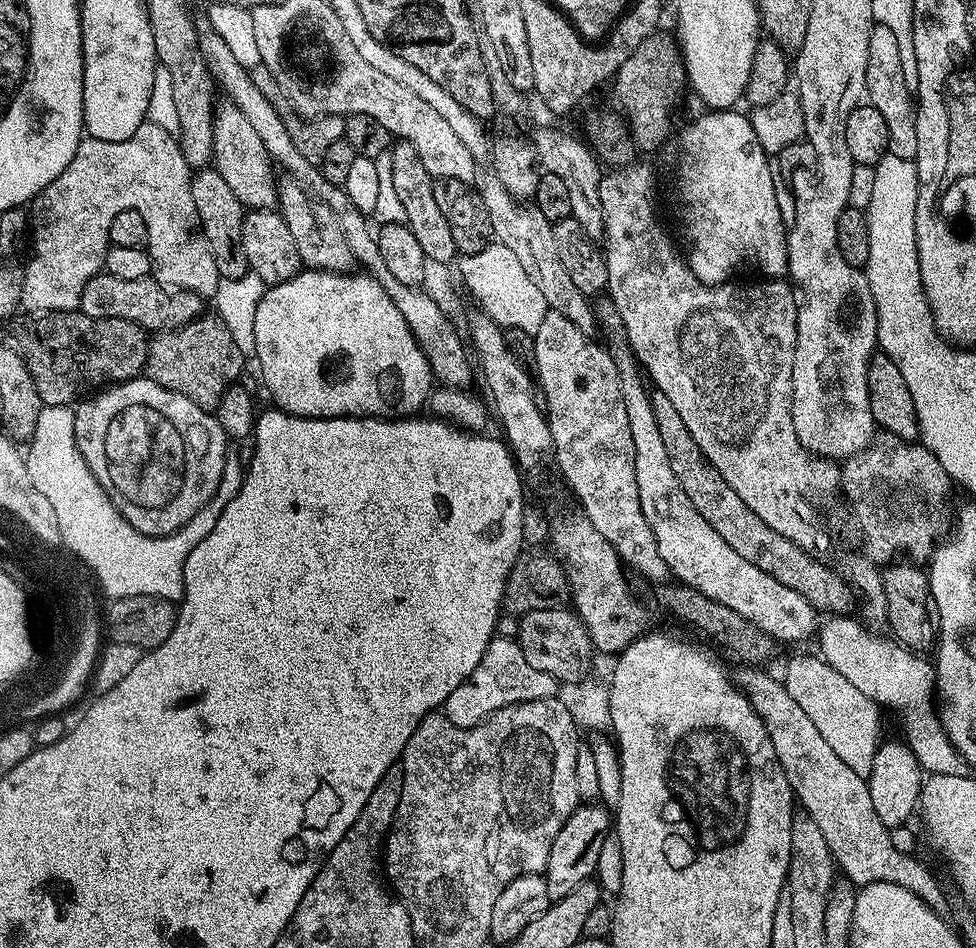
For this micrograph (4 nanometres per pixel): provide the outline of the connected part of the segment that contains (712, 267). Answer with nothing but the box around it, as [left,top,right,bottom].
[676,110,788,284]

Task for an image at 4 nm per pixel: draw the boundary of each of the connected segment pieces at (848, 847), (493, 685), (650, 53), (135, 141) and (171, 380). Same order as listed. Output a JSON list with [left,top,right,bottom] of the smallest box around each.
[[734,666,948,913],[442,634,558,728],[612,30,687,153],[23,122,221,314],[147,314,246,409]]

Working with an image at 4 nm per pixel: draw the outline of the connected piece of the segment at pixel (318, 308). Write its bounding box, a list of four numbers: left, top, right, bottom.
[254,270,434,420]

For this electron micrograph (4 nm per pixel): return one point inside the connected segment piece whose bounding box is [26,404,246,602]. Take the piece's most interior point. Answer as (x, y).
(128, 561)

